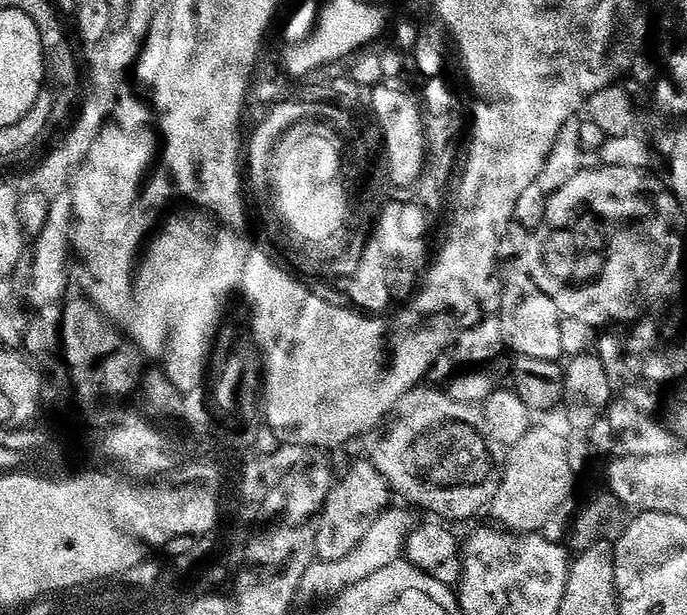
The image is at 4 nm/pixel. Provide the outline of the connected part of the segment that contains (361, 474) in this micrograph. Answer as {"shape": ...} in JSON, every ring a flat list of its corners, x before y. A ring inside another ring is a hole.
{"shape":[[357,458,337,480,335,477,318,509,314,520,315,559,333,560,342,558,342,554,349,552,358,543,358,538,366,534,370,522,374,522,374,518,378,518,378,514,389,507,388,496,390,497,390,489,382,474,378,474,378,470,374,470,368,460]]}

